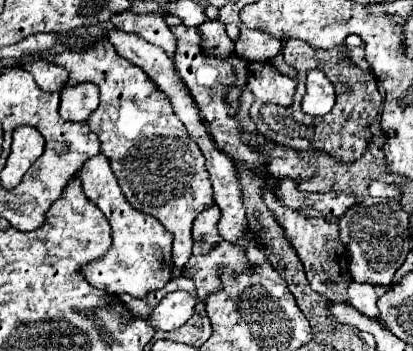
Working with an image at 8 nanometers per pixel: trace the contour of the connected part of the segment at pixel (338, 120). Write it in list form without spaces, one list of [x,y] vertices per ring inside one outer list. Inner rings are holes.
[[[290,38],[290,40],[284,42],[284,48],[282,48],[284,60],[288,64],[290,64],[290,52],[296,56],[296,60],[292,62],[292,68],[298,70],[298,88],[296,88],[294,106],[292,108],[266,106],[262,110],[262,118],[264,120],[272,120],[274,112],[284,112],[284,116],[290,116],[294,120],[318,120],[318,134],[310,136],[310,140],[314,140],[316,148],[328,152],[330,156],[334,156],[338,160],[354,160],[354,156],[360,156],[362,152],[366,152],[366,140],[370,138],[370,124],[378,116],[378,110],[380,110],[380,104],[382,104],[382,96],[378,92],[376,76],[372,72],[368,72],[368,70],[362,70],[362,68],[354,66],[348,60],[348,50],[344,48],[344,44],[340,44],[336,48],[330,48],[330,50],[316,50],[316,48],[308,46],[304,40]],[[314,68],[324,70],[328,76],[332,72],[332,84],[334,84],[334,90],[336,90],[336,104],[326,116],[308,116],[300,108],[300,102],[302,102],[302,80],[306,78],[306,72],[314,70]]]

